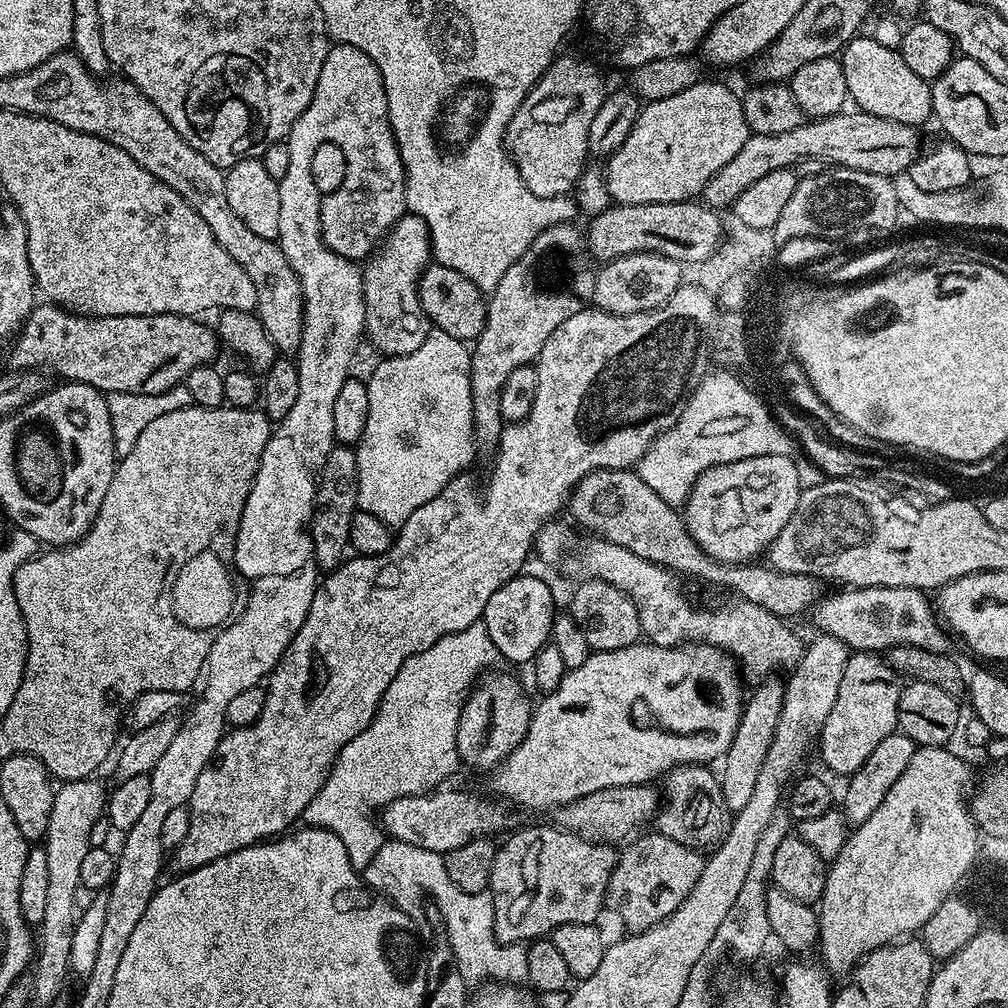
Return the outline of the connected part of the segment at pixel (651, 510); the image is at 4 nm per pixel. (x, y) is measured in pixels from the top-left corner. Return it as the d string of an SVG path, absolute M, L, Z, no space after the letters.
M597 468L582 478L572 492L571 512L573 518L584 527L581 529L587 530L591 535L606 542L614 542L614 546L626 546L630 554L638 554L638 558L661 564L673 574L693 576L708 584L721 584L722 587L737 592L735 595L739 599L754 602L775 616L791 618L800 616L803 612L804 615L811 613L822 599L821 581L815 580L813 576L777 572L771 566L763 568L760 562L723 564L710 558L710 554L706 554L706 550L702 550L702 546L698 546L698 542L694 542L688 533L683 515L662 502L655 487L642 482L634 470Z

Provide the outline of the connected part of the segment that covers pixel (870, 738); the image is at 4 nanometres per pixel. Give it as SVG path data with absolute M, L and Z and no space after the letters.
M852 652L838 686L838 702L830 710L830 718L820 728L818 745L824 764L841 778L856 772L874 754L874 746L890 733L897 731L896 711L902 687L897 676L883 655L875 652Z

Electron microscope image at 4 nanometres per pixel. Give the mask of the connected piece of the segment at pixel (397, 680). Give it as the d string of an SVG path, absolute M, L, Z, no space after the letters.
M483 622L472 624L458 634L444 636L432 648L411 656L402 670L398 670L390 686L386 686L386 694L380 699L376 717L372 719L370 726L366 726L366 730L358 734L358 738L346 742L346 746L342 746L342 750L336 755L336 763L332 765L322 790L318 790L310 806L306 806L303 823L338 834L338 838L342 838L342 846L346 846L346 854L350 854L350 862L357 870L364 869L370 858L378 854L386 839L377 817L375 820L368 815L371 812L379 813L398 798L422 796L439 789L443 780L450 779L462 768L458 743L460 716L464 713L466 697L477 683L476 676L483 677L495 660L498 660L498 653L494 642L490 642L490 634Z

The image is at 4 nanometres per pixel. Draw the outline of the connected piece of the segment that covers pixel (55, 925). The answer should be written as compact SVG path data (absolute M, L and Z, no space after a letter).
M88 777L80 780L70 780L61 783L55 789L54 806L51 808L50 822L44 839L47 850L46 863L49 864L49 890L43 920L38 926L38 949L34 960L32 975L34 978L33 999L38 1004L50 1003L62 990L70 956L76 936L76 890L81 887L82 861L91 848L90 833L94 823L103 817L107 803L107 789L98 782L99 779Z

